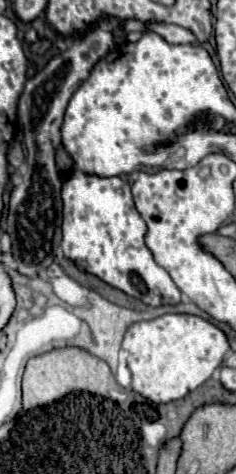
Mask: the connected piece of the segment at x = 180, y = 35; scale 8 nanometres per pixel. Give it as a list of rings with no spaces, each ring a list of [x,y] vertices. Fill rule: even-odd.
[[[151,22],[151,24],[145,24],[145,32],[155,32],[169,44],[193,44],[195,42],[195,36],[189,30],[175,26],[175,24]]]

